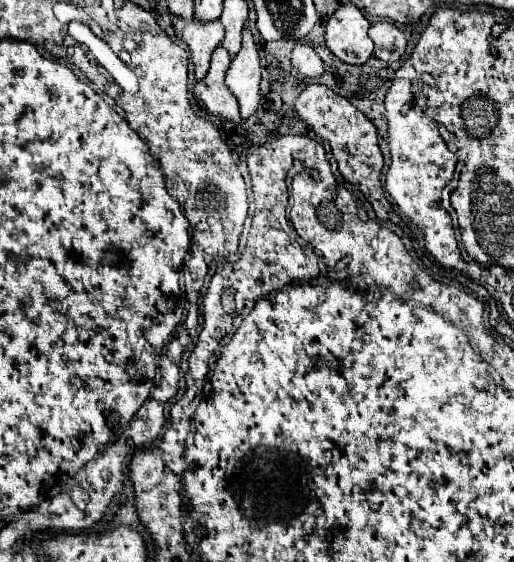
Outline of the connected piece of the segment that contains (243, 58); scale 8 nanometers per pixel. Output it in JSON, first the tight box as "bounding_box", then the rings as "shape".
{"bounding_box":[225,26,261,118],"shape":[[[245,26],[243,46],[239,54],[231,60],[231,66],[225,74],[225,84],[237,96],[243,118],[249,118],[259,106],[259,82],[261,82],[259,52],[253,42],[249,26]]]}

